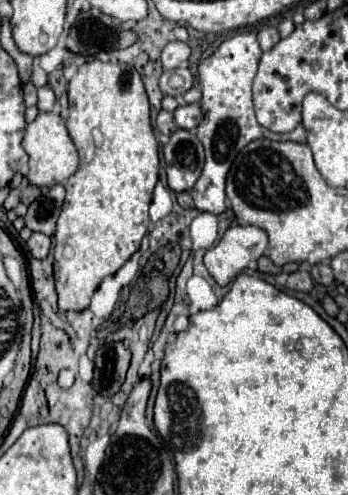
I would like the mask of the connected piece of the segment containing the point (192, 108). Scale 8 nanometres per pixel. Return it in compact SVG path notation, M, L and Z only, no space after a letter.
M183 104L173 114L175 114L175 124L183 130L195 130L203 120L203 112L199 104Z

